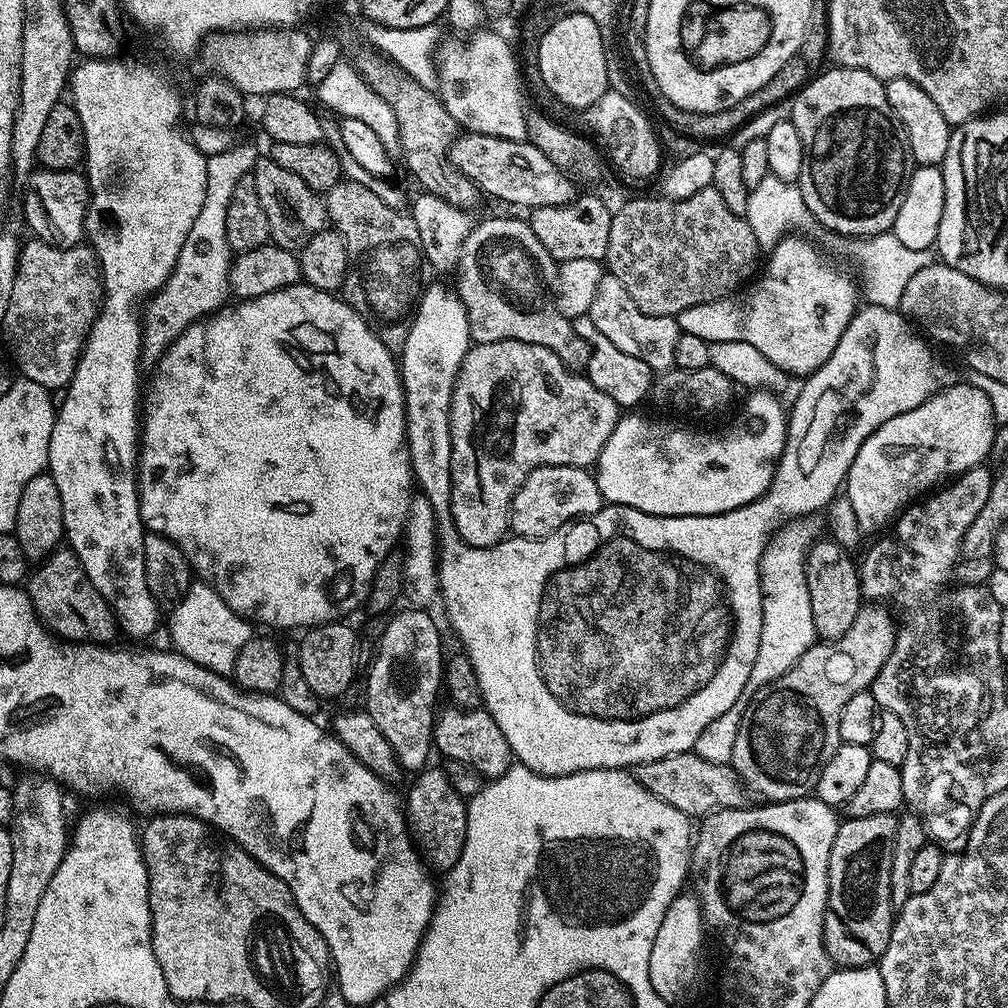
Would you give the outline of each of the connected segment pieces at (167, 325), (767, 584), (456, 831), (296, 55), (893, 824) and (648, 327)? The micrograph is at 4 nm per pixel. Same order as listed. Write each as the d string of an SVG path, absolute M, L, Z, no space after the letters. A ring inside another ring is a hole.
M240 143L226 150L226 154L208 157L206 198L202 202L202 210L198 210L198 218L194 218L190 234L186 234L182 254L178 254L178 262L170 278L160 287L160 291L151 297L142 312L142 364L145 369L155 369L156 363L164 357L170 345L192 324L220 311L229 303L228 272L232 268L234 252L228 247L226 238L226 209L230 206L230 194L234 194L241 178L250 175L257 159L258 153L250 145Z
M788 523L781 527L768 542L762 554L760 563L760 589L762 590L762 642L758 646L758 658L754 662L754 670L750 670L750 678L744 687L745 693L757 692L762 686L782 678L802 654L806 654L809 646L817 643L818 637L814 630L814 614L810 614L810 590L806 590L806 570L804 569L804 554L808 550L809 537L804 537L796 529L795 523Z
M429 766L415 773L411 780L408 800L406 796L406 815L415 843L433 869L450 869L458 862L458 858L462 858L462 846L466 846L468 805L465 797L454 790L443 767Z
M299 27L295 28L267 28L265 30L248 30L245 32L235 32L235 33L219 33L213 35L206 43L205 50L207 49L209 54L214 58L214 62L217 66L215 68L221 75L228 78L229 81L238 91L243 92L245 97L252 98L252 96L261 96L261 98L267 98L270 96L275 96L277 94L296 94L301 90L300 87L305 87L308 78L308 63L310 62L310 50L312 49L314 40L313 37L308 37L306 33L300 32Z
M870 814L870 818L845 819L840 825L838 834L834 838L834 846L830 846L830 866L828 867L828 911L824 914L824 945L828 951L828 957L833 965L840 968L866 968L875 965L881 954L886 950L892 933L894 909L890 898L890 870L892 869L892 851L894 850L894 838L898 834L899 819L893 814Z
M605 274L598 284L598 294L588 311L589 318L598 326L601 334L606 334L618 350L625 354L634 354L634 358L642 358L646 366L650 366L653 373L669 371L674 365L674 346L678 343L681 330L674 316L651 316L642 314L638 306L634 306L634 298L626 294L626 286L618 282L611 274Z

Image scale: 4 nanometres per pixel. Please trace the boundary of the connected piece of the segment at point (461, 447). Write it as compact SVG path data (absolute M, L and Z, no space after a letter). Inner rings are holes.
M517 340L486 342L485 344L473 343L464 355L464 361L452 391L452 405L450 406L450 438L452 439L452 457L450 458L452 498L450 507L452 524L461 540L475 548L488 548L492 544L499 544L501 540L505 539L506 533L509 531L508 511L512 508L514 494L518 494L522 482L526 482L529 474L542 466L588 468L595 465L602 446L606 446L606 438L610 438L610 434L616 423L619 422L621 415L622 409L619 404L614 402L614 398L602 394L602 390L598 390L598 386L594 386L594 382L590 382L587 375L574 372L565 366L562 358L558 358L558 354L550 354L550 350L546 350L546 346L534 346L530 342L518 342Z

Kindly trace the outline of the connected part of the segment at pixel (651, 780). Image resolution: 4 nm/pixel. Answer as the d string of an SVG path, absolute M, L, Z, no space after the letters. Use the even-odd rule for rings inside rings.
M695 751L642 762L631 769L630 776L654 798L674 806L674 810L682 810L690 818L703 818L721 808L739 808L743 803L744 792L731 767L706 762Z

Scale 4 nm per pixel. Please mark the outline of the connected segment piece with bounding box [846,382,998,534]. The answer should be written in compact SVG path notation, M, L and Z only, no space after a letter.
M972 382L949 383L922 406L882 422L862 442L848 471L846 495L854 506L859 531L866 534L887 529L905 508L929 490L984 464L988 451L993 451L997 427L988 395Z

